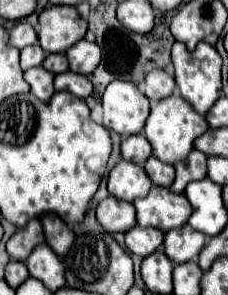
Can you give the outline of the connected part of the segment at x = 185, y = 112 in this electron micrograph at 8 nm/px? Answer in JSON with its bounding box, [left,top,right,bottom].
[143,93,209,163]

